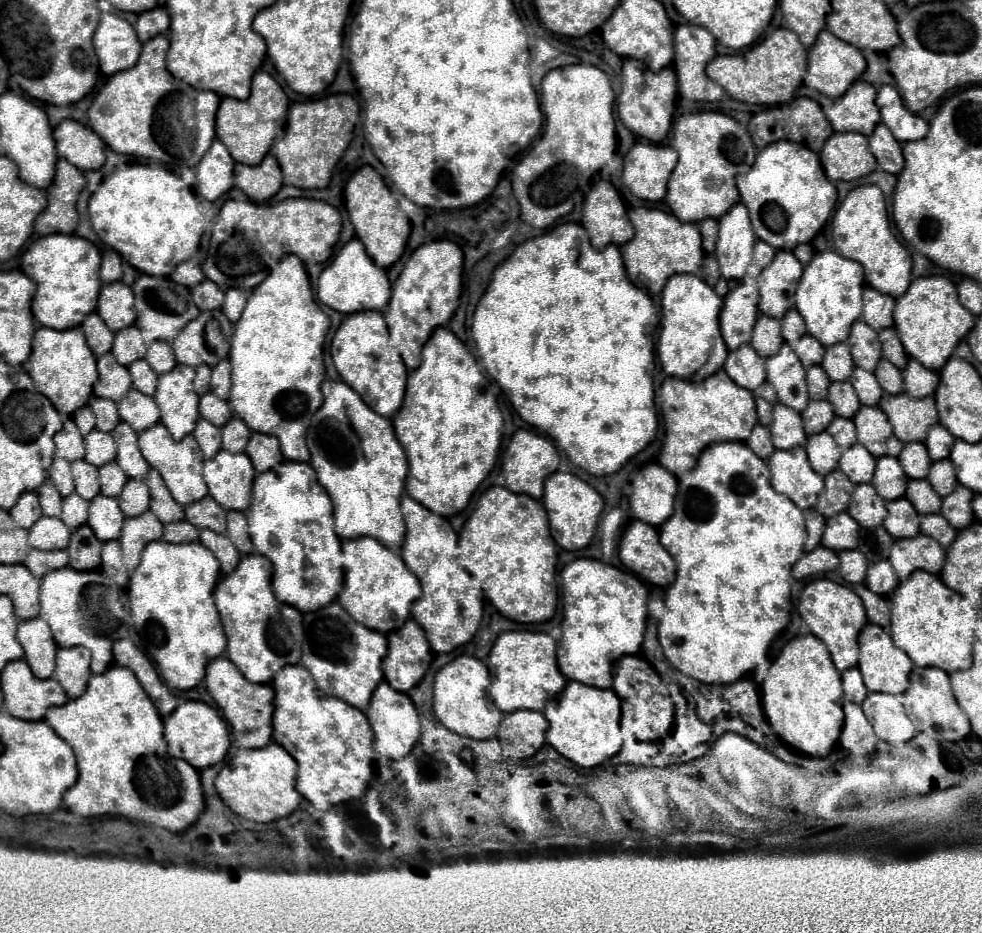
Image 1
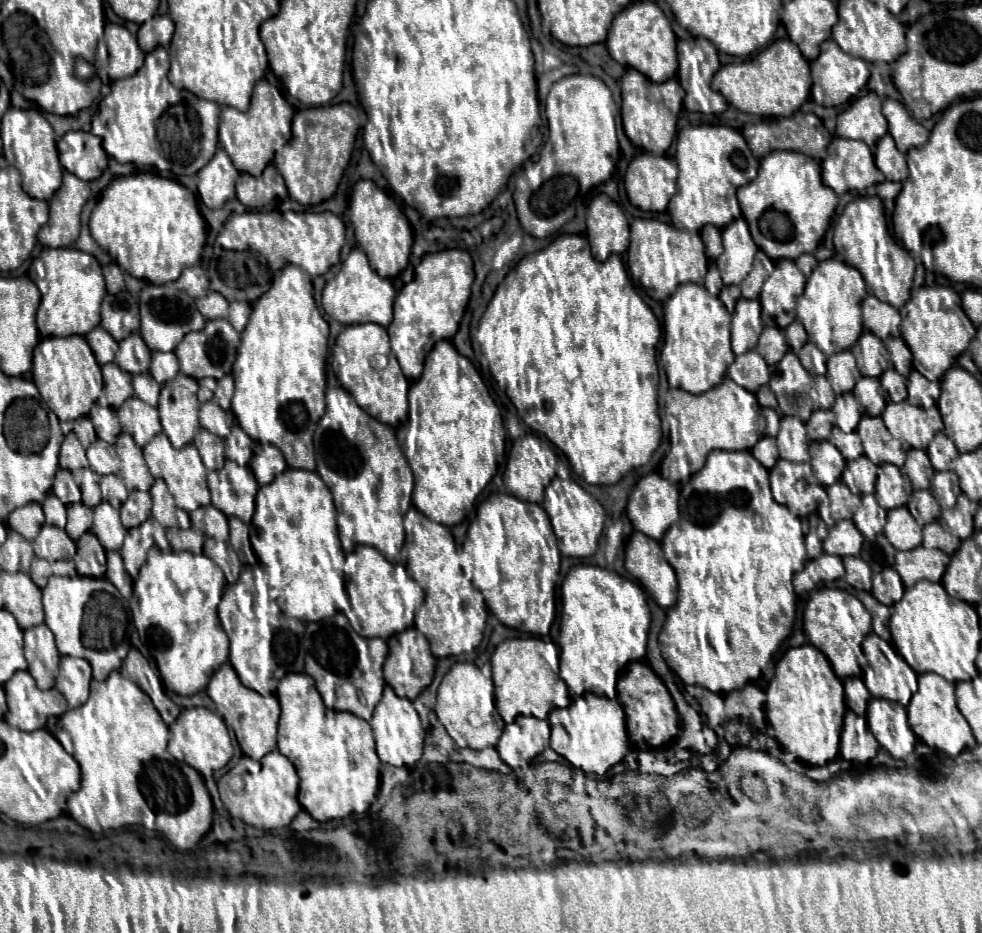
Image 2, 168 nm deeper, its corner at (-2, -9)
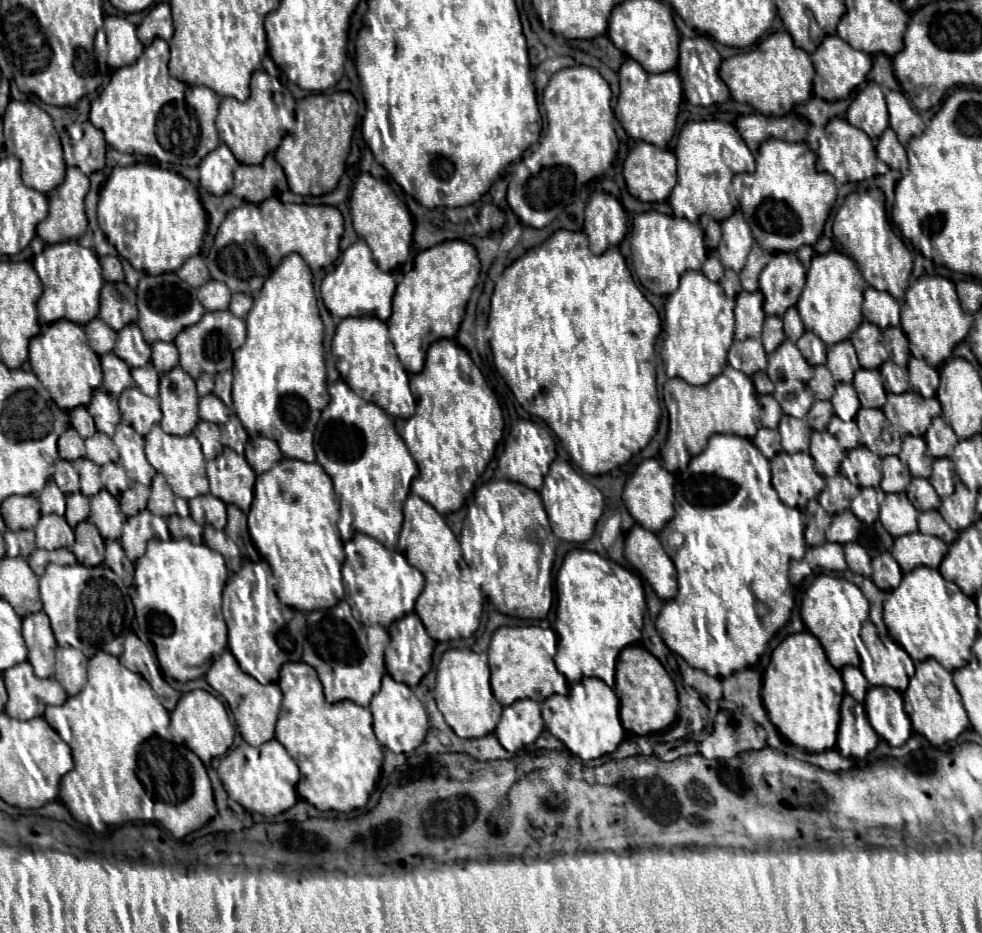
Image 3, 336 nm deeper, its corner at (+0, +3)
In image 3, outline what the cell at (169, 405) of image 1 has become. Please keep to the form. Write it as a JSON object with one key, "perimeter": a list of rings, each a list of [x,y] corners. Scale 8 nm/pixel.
{"perimeter":[[[175,366],[173,370],[161,374],[159,384],[159,402],[161,402],[161,428],[175,436],[191,434],[199,422],[197,414],[199,394],[195,390],[195,380]]]}

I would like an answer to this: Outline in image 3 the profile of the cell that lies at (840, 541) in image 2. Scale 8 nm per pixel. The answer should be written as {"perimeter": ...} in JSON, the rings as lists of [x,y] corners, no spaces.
{"perimeter":[[[851,510],[839,512],[833,516],[831,526],[827,528],[825,536],[829,542],[837,542],[837,544],[847,544],[847,542],[855,542],[859,534],[859,520],[853,516]]]}

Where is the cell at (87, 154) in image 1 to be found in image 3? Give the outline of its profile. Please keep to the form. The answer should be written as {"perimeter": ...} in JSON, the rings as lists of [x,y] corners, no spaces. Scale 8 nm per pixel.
{"perimeter":[[[91,122],[67,126],[61,142],[67,166],[77,166],[87,176],[105,166],[107,144],[103,132]]]}

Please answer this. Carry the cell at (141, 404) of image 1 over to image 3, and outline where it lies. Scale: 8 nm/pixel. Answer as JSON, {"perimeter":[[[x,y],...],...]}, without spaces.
{"perimeter":[[[125,388],[125,392],[119,396],[119,410],[123,422],[141,436],[145,436],[149,428],[161,420],[159,400],[145,396],[139,388]]]}

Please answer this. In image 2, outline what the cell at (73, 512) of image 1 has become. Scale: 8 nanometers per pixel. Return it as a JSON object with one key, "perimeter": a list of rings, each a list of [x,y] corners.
{"perimeter":[[[69,504],[67,506],[67,526],[65,532],[71,540],[79,540],[85,532],[89,532],[93,524],[93,510],[85,504]]]}

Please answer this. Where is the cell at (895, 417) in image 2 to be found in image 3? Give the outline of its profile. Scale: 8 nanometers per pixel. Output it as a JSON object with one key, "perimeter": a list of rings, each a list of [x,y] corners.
{"perimeter":[[[917,392],[887,394],[883,414],[901,436],[923,436],[931,420],[941,414],[941,404],[937,398],[923,398]]]}

